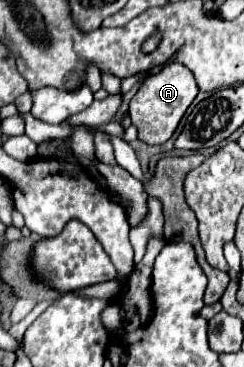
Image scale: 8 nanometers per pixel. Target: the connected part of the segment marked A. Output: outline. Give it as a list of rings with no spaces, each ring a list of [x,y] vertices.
[[[168,63],[158,73],[152,73],[142,81],[136,95],[130,99],[130,119],[138,127],[138,139],[148,145],[162,145],[166,143],[172,133],[176,131],[182,115],[186,113],[188,105],[198,95],[198,87],[194,75],[182,63]]]

